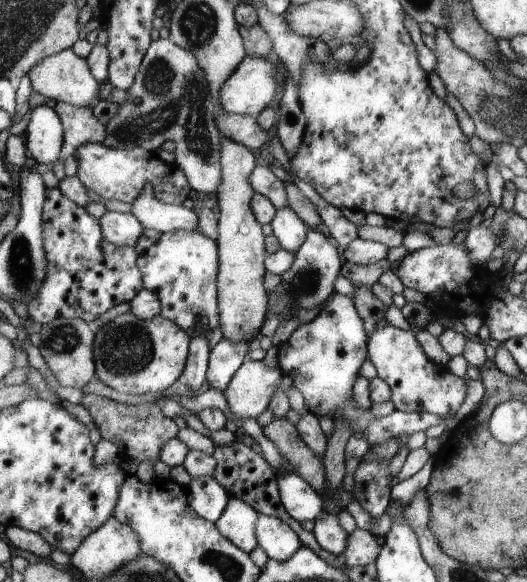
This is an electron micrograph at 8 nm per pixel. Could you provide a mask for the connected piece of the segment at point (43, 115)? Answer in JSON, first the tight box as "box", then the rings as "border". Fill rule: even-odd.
{"box":[24,107,64,165],"border":[[[34,107],[24,131],[24,139],[28,156],[39,165],[52,164],[60,158],[64,140],[63,121],[52,107]]]}

